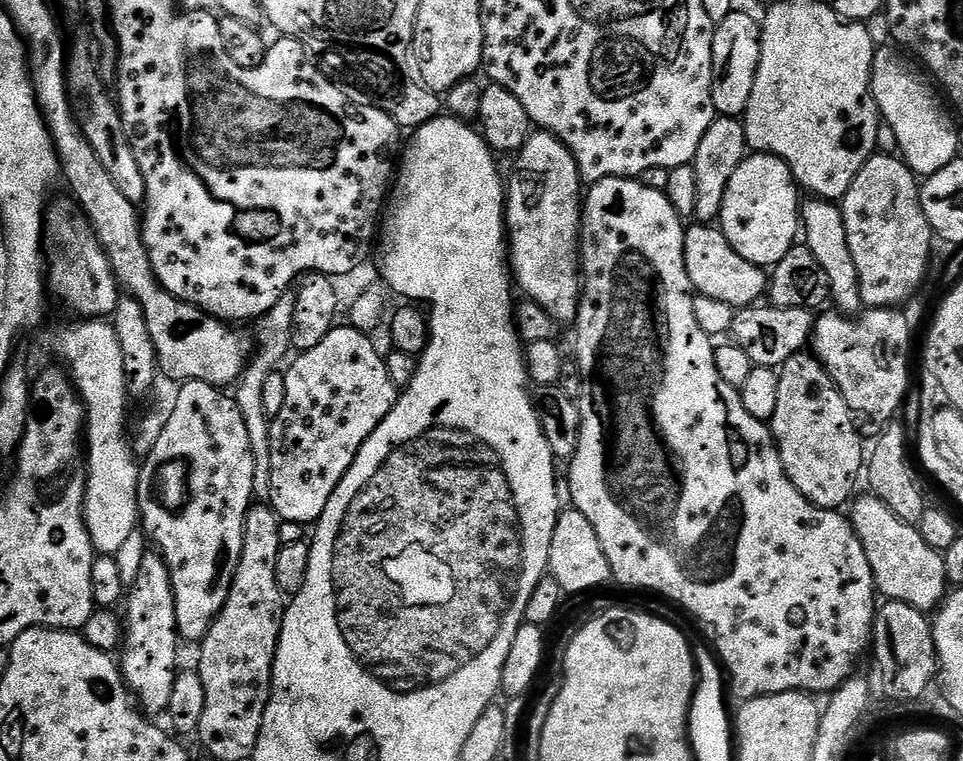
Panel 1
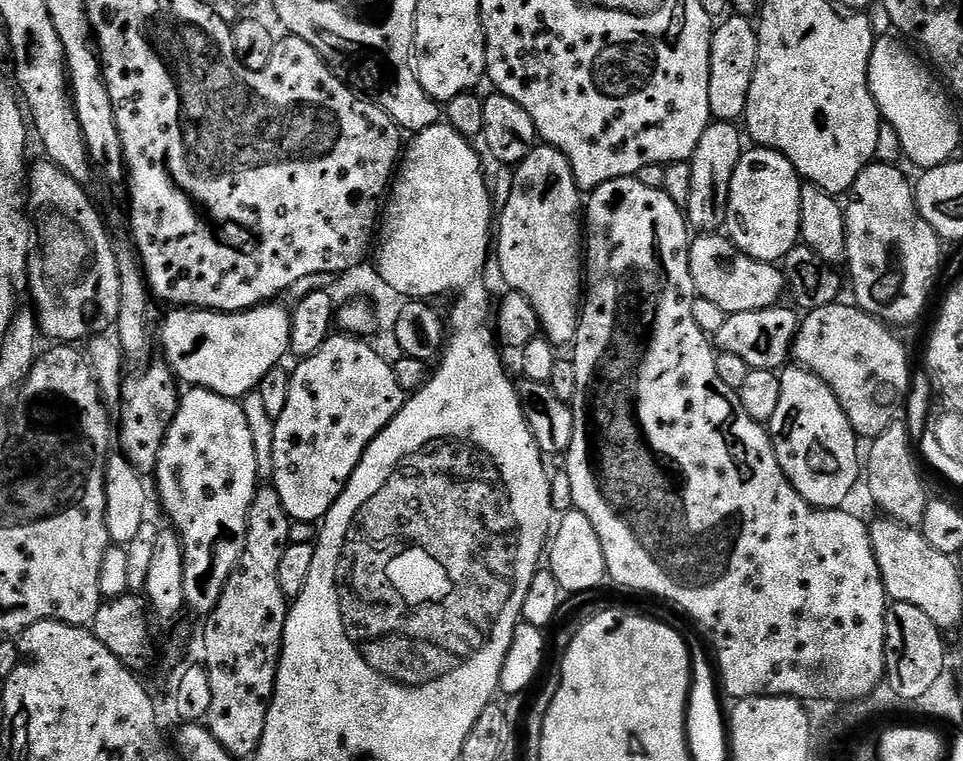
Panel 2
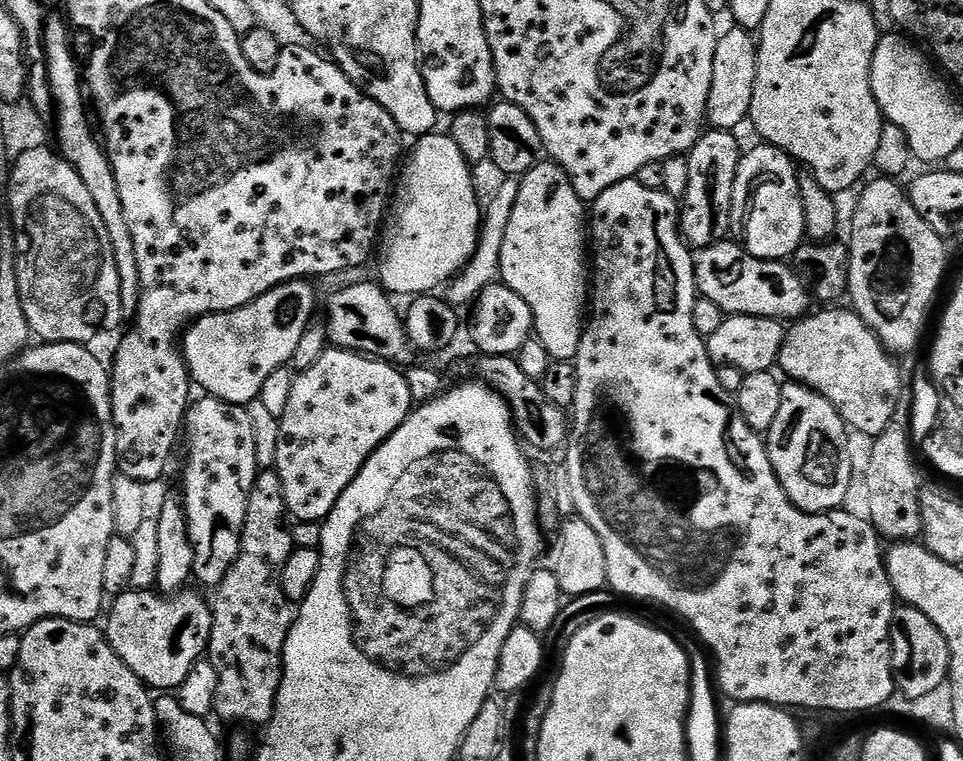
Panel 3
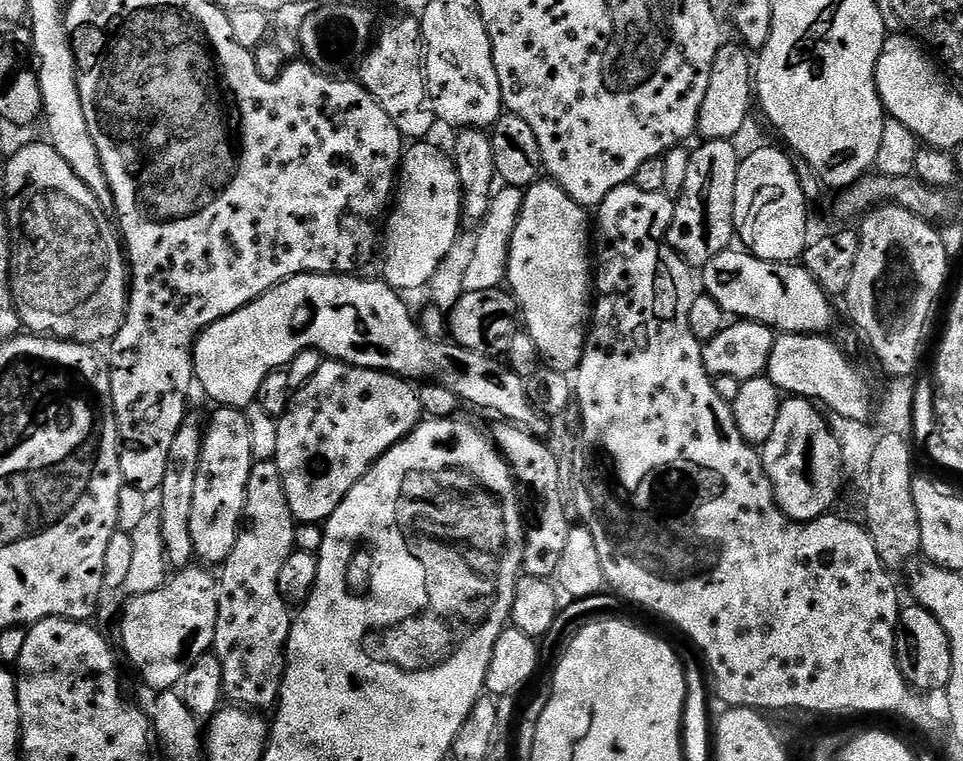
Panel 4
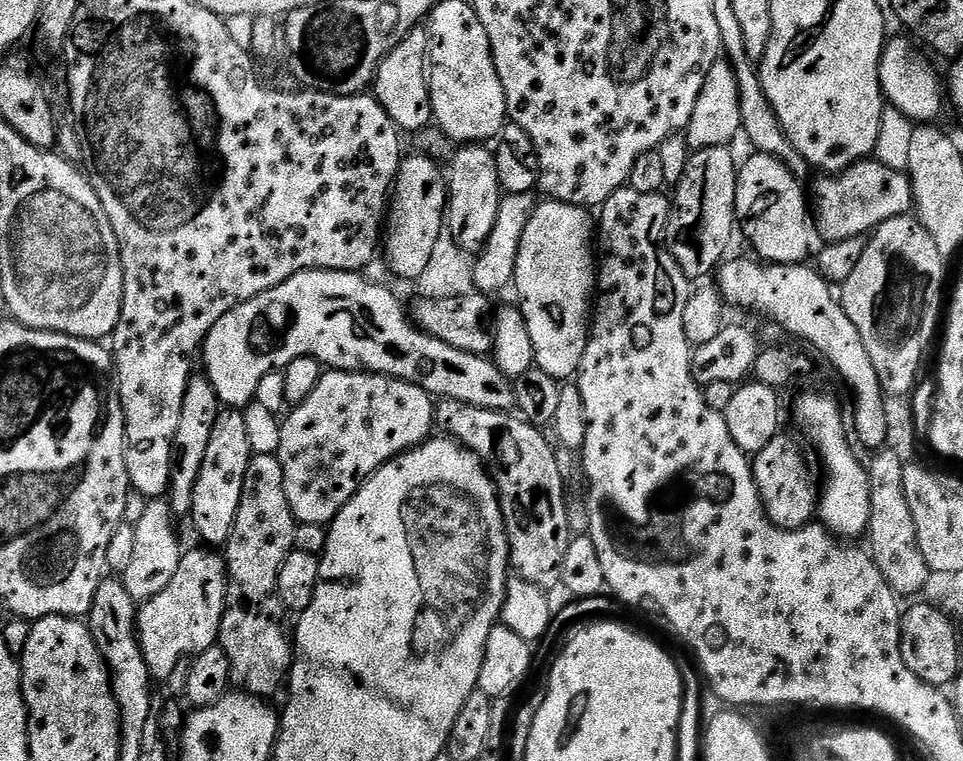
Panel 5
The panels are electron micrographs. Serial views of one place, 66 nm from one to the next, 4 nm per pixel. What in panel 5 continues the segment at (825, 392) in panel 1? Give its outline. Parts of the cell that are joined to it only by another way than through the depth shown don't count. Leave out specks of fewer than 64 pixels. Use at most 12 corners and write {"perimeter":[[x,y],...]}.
{"perimeter":[[781,434],[752,473],[774,526],[805,528],[818,512],[801,441]]}

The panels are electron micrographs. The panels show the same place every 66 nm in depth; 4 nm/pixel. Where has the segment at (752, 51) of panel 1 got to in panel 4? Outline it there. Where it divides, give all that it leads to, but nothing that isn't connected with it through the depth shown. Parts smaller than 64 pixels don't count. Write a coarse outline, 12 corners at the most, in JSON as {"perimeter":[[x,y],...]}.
{"perimeter":[[721,43],[696,131],[735,141],[754,108],[754,64]]}

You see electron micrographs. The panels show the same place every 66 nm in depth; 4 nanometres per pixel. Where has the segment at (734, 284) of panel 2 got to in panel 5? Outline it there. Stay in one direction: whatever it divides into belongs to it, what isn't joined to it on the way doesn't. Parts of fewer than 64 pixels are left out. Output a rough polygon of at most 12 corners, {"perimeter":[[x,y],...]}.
{"perimeter":[[725,259],[718,287],[828,359],[855,439],[887,445],[886,393],[858,326],[807,263]]}

